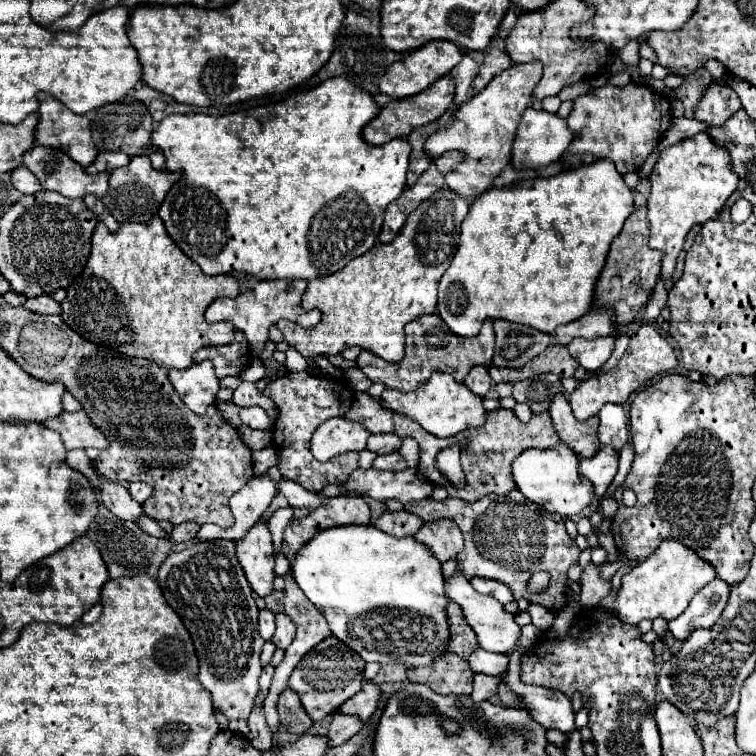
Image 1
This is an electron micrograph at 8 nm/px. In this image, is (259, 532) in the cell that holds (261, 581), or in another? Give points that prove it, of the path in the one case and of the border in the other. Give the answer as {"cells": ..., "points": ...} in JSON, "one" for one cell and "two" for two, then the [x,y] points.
{"cells":"one","points":[[260,584],[260,559],[257,551],[254,537]]}

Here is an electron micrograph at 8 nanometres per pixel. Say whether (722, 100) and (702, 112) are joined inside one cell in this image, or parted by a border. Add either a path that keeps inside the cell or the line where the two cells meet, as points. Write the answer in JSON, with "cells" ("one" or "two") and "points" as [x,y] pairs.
{"cells":"one","points":[[711,99]]}

